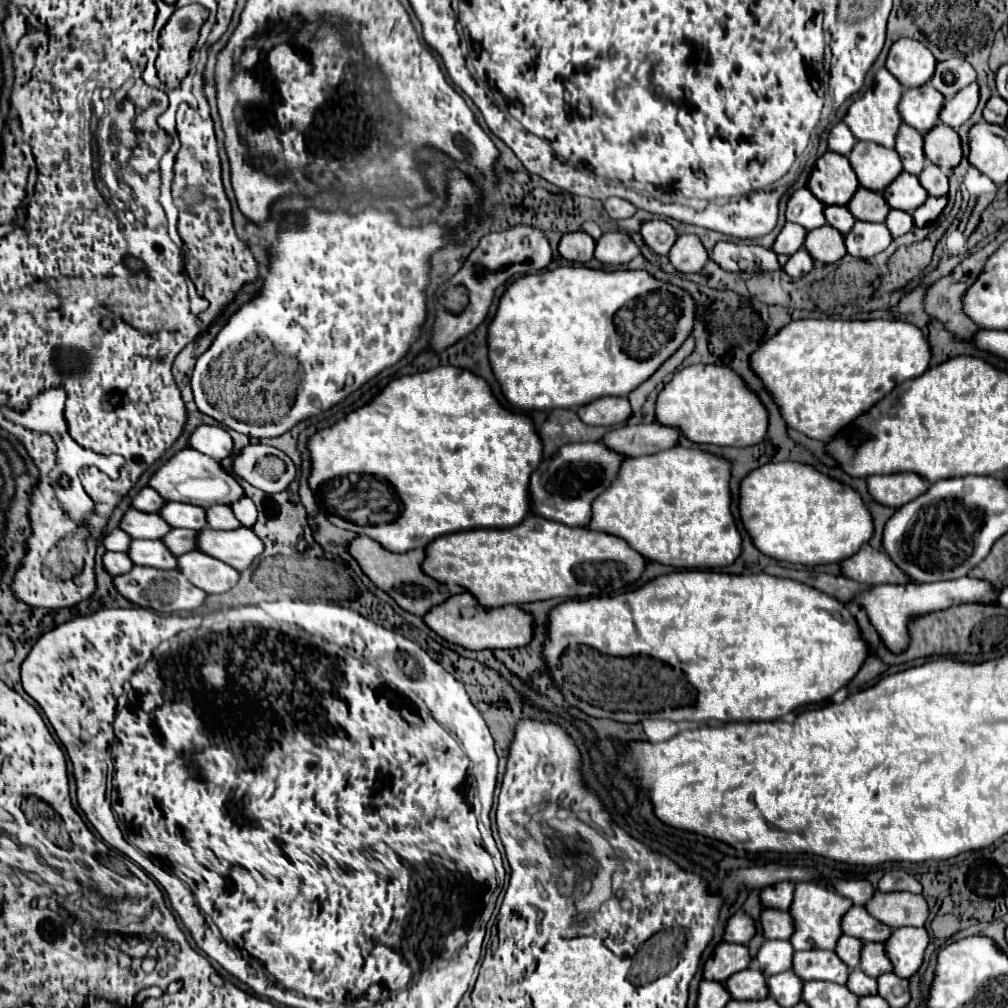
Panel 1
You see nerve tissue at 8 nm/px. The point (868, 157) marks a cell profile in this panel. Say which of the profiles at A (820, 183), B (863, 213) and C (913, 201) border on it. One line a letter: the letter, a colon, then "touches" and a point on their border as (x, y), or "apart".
A: touches (853, 170)
B: touches (870, 189)
C: touches (892, 181)

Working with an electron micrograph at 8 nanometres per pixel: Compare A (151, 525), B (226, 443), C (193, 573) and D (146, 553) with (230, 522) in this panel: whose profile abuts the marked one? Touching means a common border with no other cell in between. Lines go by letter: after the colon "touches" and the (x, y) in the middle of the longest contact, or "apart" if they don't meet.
A: apart
B: apart
C: apart
D: apart

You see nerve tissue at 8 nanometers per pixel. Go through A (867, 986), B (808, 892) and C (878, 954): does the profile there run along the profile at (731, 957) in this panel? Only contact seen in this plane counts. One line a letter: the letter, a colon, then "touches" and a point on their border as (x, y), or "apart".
A: apart
B: apart
C: apart

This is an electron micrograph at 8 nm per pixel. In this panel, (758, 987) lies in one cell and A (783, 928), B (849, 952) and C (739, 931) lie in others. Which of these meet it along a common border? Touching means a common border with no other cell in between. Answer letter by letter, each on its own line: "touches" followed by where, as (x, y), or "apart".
A: apart
B: apart
C: apart

